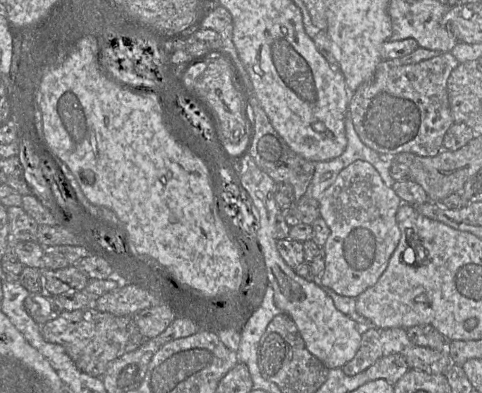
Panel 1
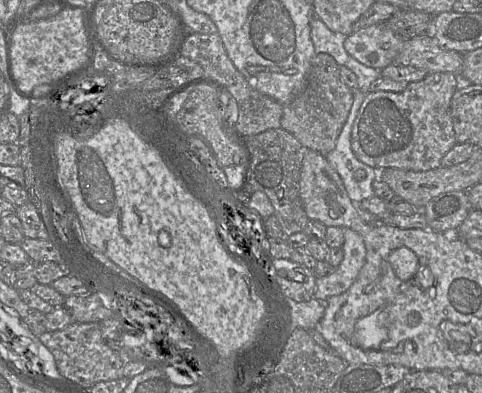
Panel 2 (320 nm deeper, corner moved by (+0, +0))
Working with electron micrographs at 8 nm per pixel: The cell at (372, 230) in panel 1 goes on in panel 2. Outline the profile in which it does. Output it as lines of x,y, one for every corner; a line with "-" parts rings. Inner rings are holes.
343,228
343,233
341,263
329,276
316,278
313,298
320,301
347,291
365,263
366,247
362,237
350,228

